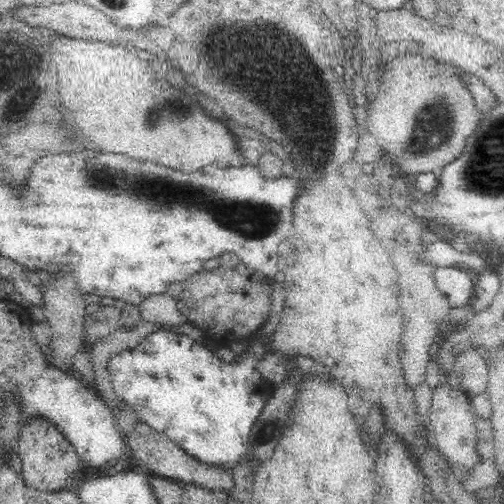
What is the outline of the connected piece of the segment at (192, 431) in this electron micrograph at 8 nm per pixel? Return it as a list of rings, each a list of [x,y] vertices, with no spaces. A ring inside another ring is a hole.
[[[158,330],[146,336],[134,350],[112,356],[106,370],[110,373],[116,394],[126,406],[132,406],[140,422],[166,435],[178,448],[200,463],[224,469],[232,474],[244,458],[256,465],[250,432],[268,401],[268,396],[264,394],[264,379],[258,371],[258,362],[268,352],[262,339],[263,337],[256,336],[250,340],[239,361],[228,363],[220,361],[216,355],[210,353],[202,340],[194,341],[187,335],[177,334],[176,331]]]

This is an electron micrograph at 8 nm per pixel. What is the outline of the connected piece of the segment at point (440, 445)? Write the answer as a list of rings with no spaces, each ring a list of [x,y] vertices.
[[[441,382],[432,390],[430,406],[430,432],[438,452],[454,466],[460,476],[465,476],[476,466],[478,457],[474,451],[476,440],[476,413],[467,396],[455,383]]]

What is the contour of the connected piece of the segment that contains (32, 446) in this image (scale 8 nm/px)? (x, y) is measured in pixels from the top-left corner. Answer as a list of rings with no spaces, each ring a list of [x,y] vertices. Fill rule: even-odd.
[[[34,418],[19,432],[18,456],[22,465],[21,477],[27,489],[34,489],[41,495],[54,494],[68,486],[68,480],[79,471],[79,456],[62,433],[47,420]]]

